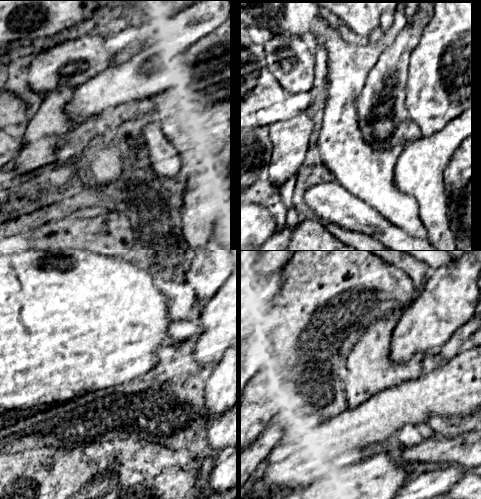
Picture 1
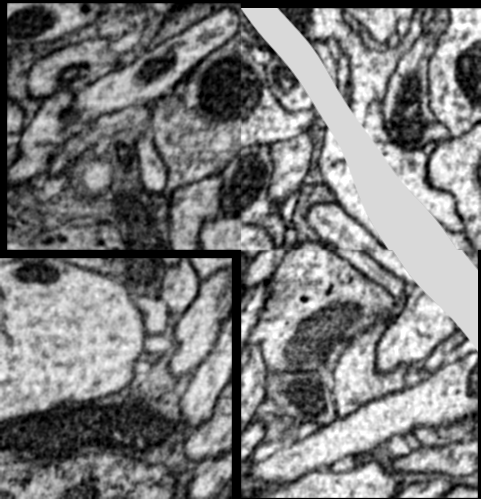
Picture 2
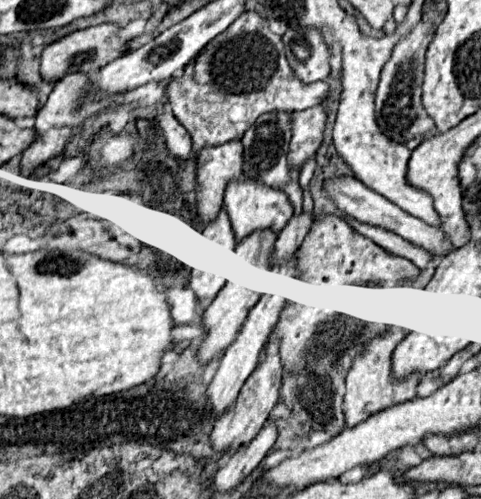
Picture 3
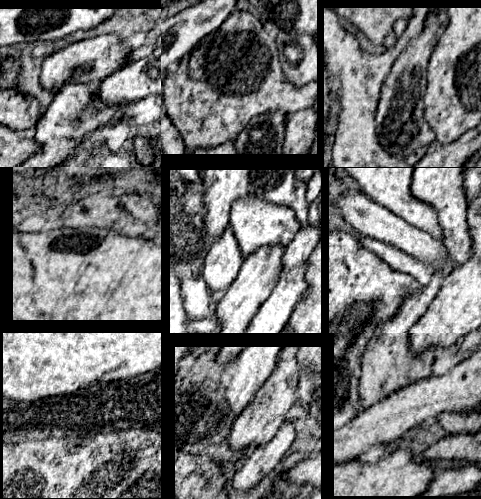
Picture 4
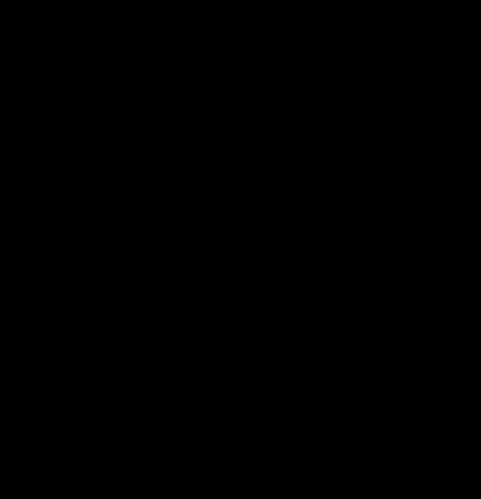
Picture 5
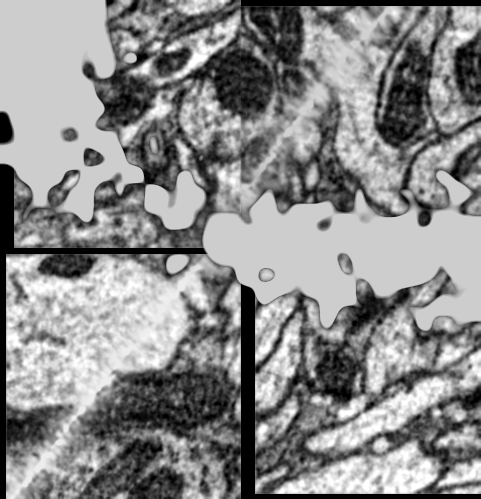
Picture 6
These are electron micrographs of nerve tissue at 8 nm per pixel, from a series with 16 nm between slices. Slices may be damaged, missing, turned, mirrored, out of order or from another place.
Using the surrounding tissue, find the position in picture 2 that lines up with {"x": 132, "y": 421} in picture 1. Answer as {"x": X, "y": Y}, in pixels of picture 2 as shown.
{"x": 107, "y": 436}

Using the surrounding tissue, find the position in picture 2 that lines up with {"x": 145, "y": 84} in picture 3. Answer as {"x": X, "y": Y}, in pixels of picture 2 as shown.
{"x": 132, "y": 104}

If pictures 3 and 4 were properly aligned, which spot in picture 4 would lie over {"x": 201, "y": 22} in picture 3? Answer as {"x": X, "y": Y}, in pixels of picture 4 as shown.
{"x": 195, "y": 17}

